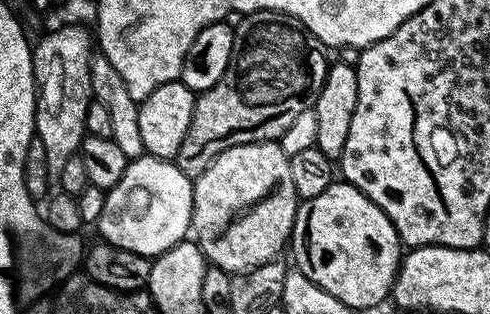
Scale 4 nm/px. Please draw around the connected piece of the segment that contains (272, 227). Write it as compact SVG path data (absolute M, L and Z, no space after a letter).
M250 142L221 152L194 179L192 222L194 241L212 267L224 270L230 276L252 270L266 262L274 262L284 253L291 240L291 229L299 211L301 199L289 177L289 156L274 142Z

